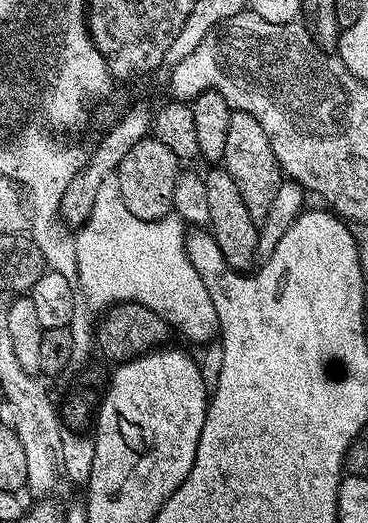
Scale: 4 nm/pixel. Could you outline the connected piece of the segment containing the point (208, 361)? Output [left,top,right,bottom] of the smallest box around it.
[74,172,224,391]

